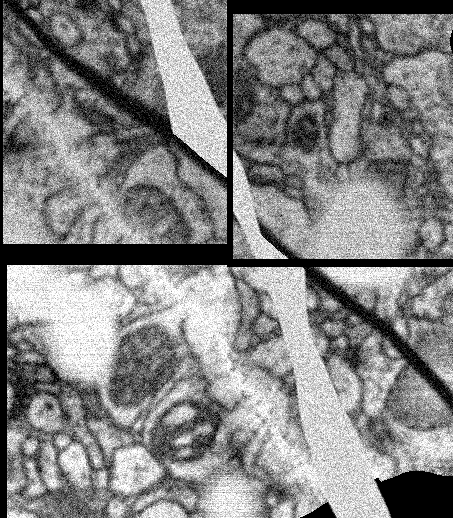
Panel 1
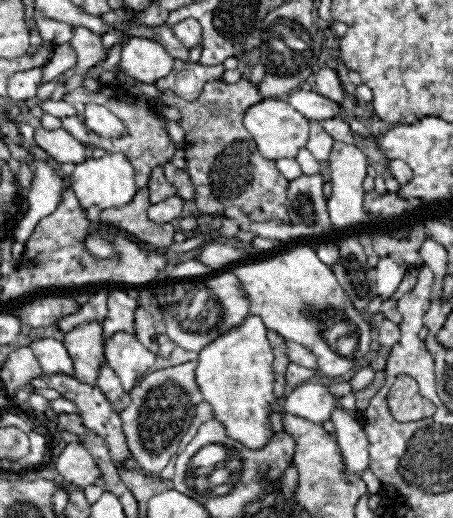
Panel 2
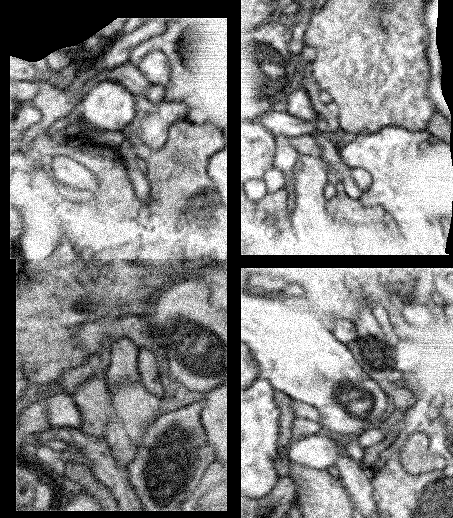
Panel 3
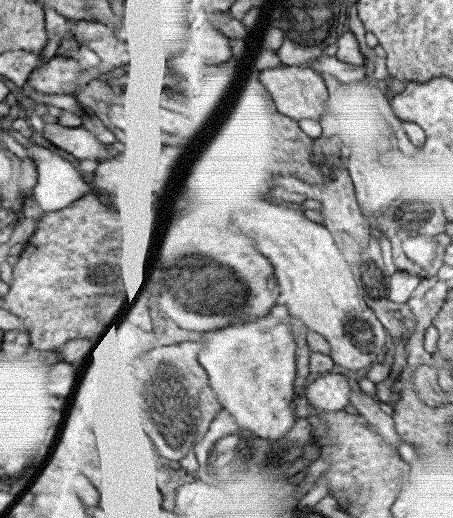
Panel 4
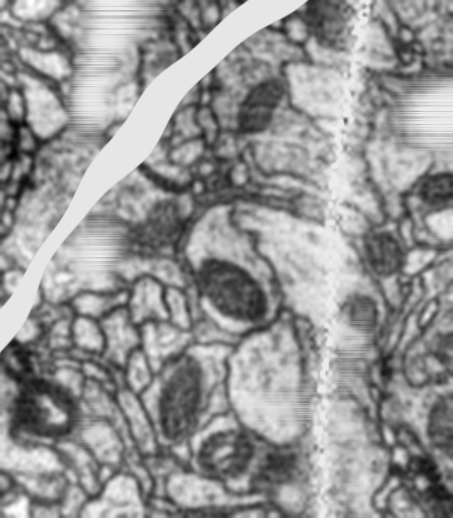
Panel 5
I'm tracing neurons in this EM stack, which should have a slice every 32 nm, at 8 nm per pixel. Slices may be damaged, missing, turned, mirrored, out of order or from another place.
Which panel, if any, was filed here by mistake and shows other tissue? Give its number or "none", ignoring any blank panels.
none

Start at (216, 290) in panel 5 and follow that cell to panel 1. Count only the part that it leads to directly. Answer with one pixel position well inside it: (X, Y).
(162, 220)

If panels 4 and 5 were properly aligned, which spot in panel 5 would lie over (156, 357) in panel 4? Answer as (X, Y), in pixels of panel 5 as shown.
(187, 353)

